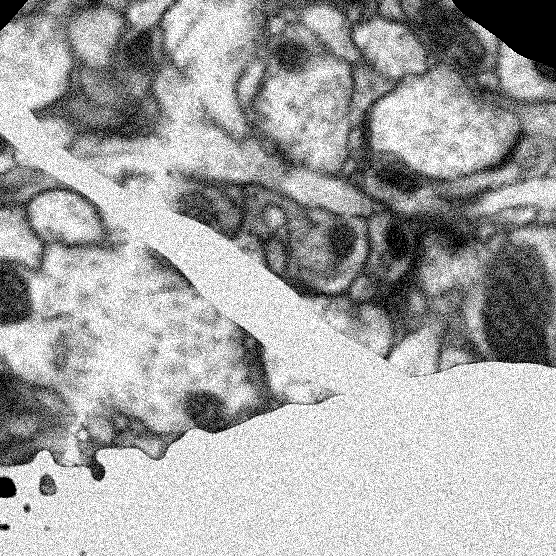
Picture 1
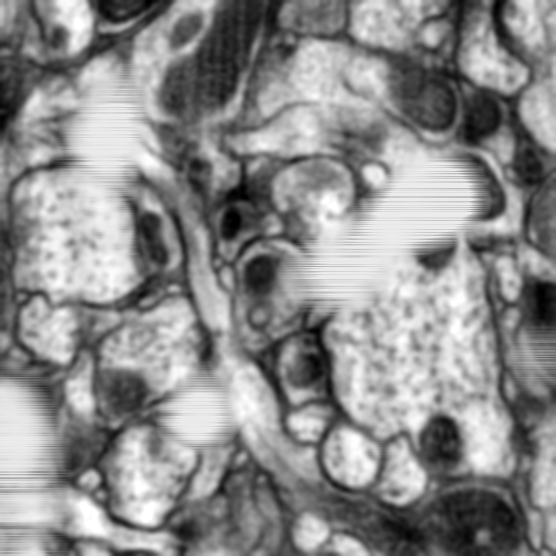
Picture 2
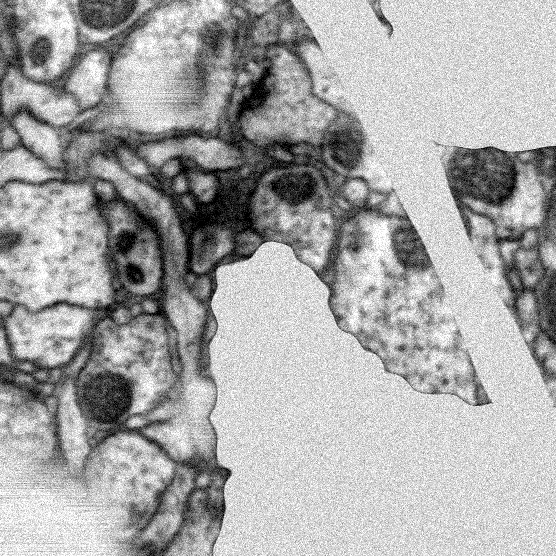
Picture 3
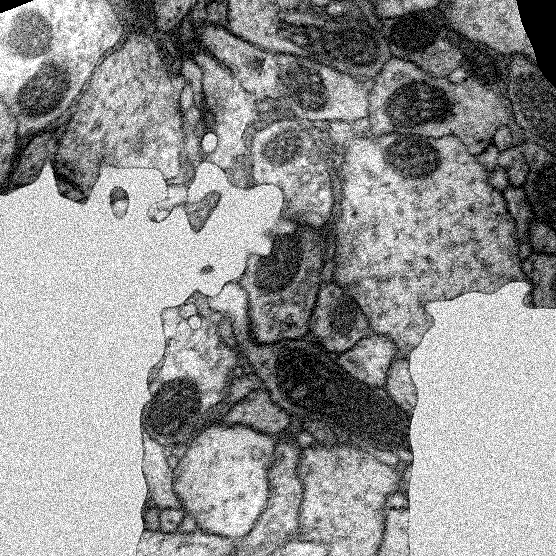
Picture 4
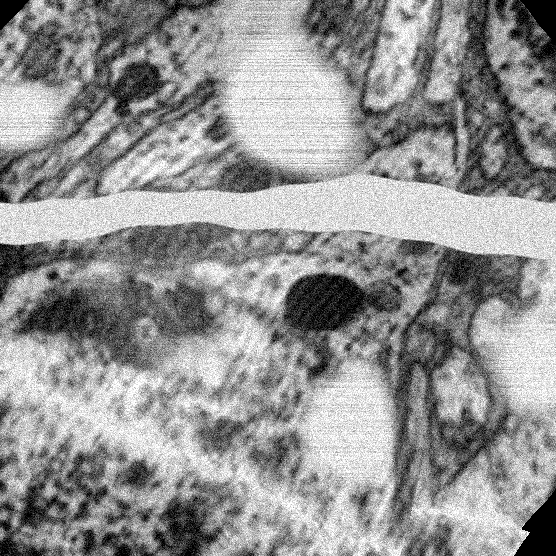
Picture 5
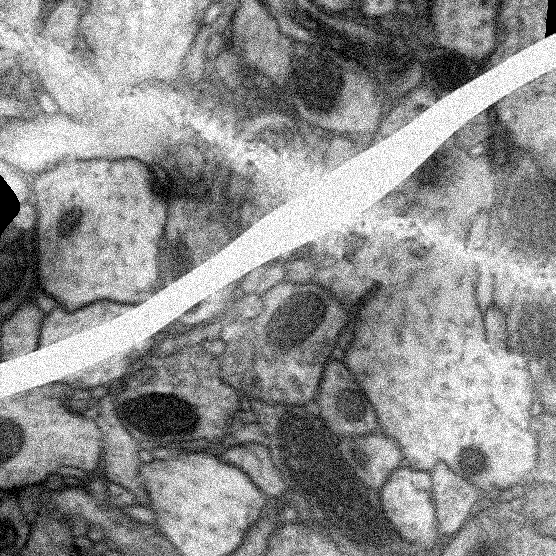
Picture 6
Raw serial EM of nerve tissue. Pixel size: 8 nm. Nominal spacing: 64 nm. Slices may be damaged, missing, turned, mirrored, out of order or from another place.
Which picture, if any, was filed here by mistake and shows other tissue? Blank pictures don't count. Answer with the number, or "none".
5

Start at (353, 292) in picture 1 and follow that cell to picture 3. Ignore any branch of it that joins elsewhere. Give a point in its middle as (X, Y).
(249, 243)

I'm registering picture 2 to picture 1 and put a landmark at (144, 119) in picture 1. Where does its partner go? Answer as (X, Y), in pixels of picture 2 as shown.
(245, 475)

